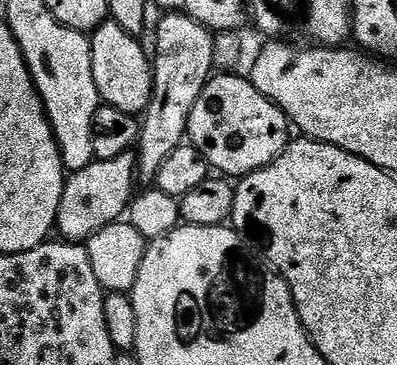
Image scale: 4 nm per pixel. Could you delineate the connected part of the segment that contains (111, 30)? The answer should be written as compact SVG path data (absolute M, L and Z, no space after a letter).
M112 20L103 22L89 35L89 40L92 48L92 76L96 80L99 99L125 114L145 114L154 87L154 67L147 47L145 50L135 35L124 32L124 28Z

